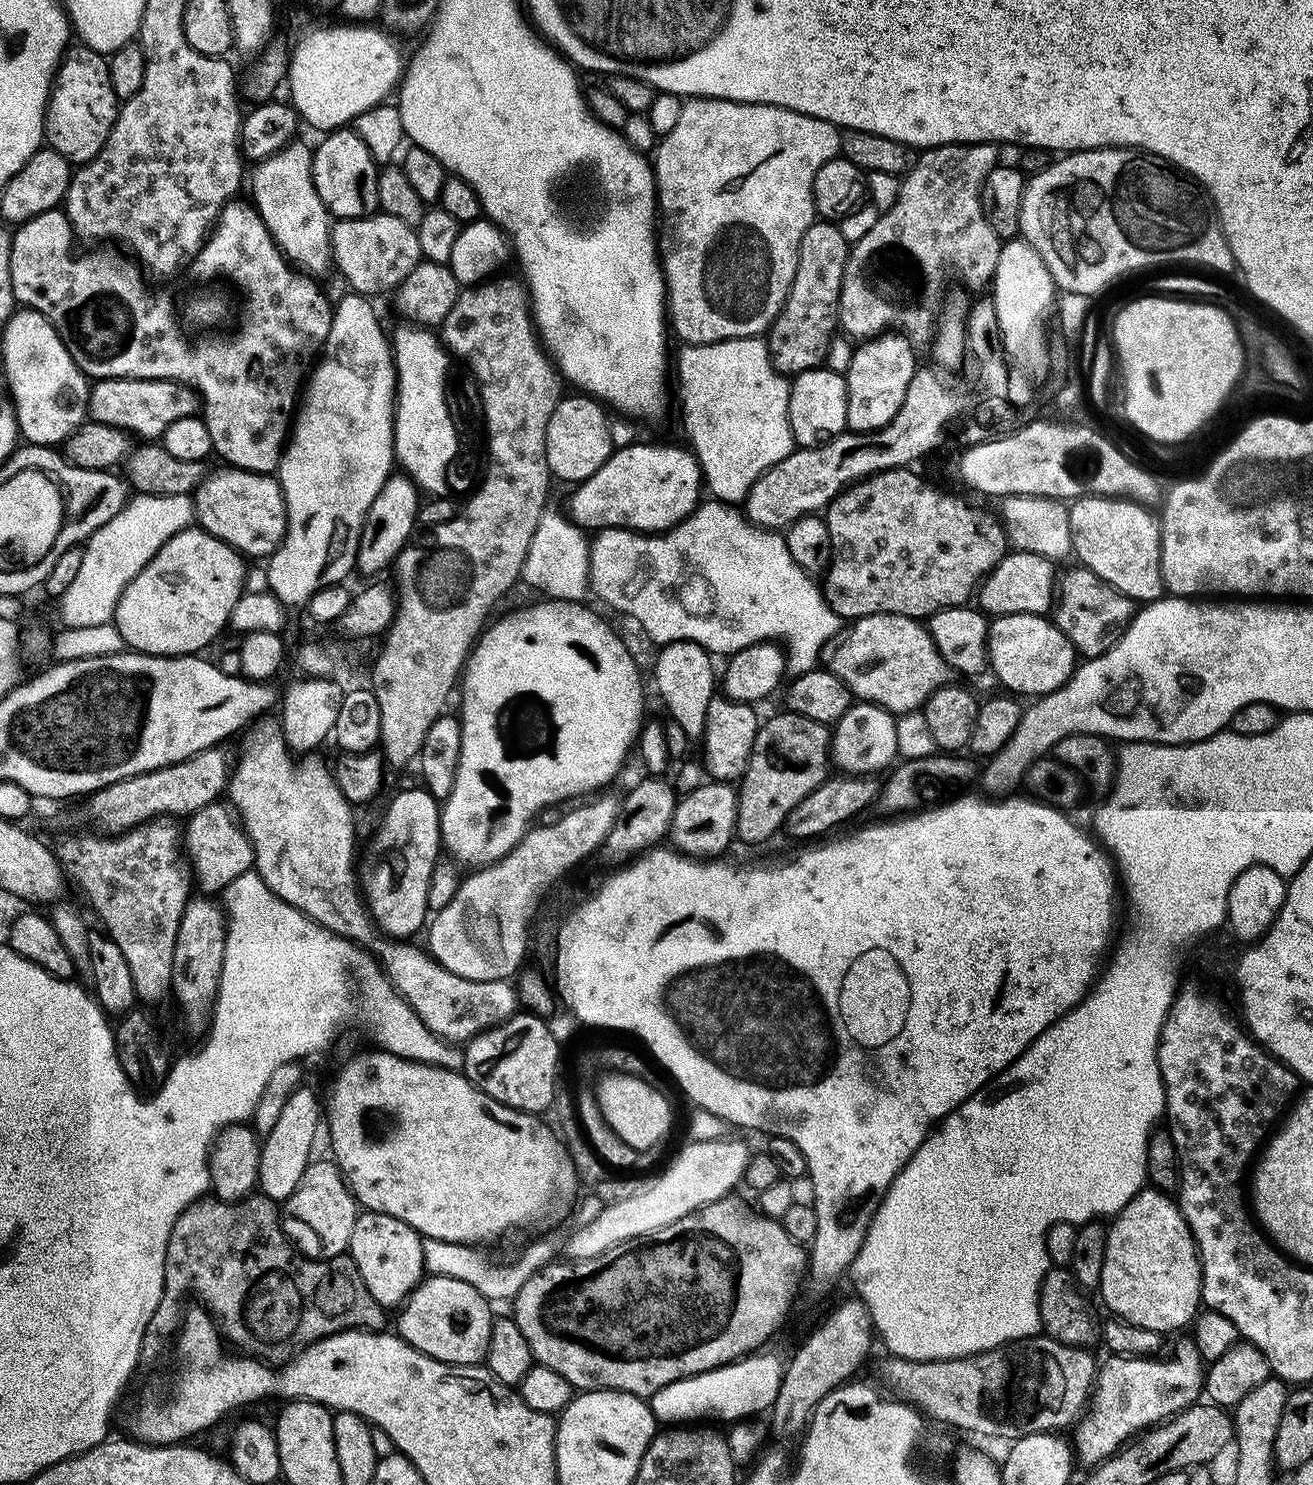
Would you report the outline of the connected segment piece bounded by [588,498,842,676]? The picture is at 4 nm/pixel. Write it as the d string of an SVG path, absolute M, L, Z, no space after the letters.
M715 498L705 499L681 524L675 524L663 534L633 532L631 528L601 528L591 537L588 553L590 554L588 579L595 599L610 602L610 606L638 618L638 622L642 622L642 630L646 630L646 634L650 634L650 638L660 646L674 643L676 640L689 640L717 657L720 655L723 658L729 658L744 647L754 646L755 643L764 641L775 641L782 645L786 653L787 671L792 676L801 676L802 673L809 672L811 668L821 663L820 651L824 647L825 649L829 647L828 640L837 639L842 628L840 616L834 614L834 610L828 605L821 585L804 572L802 566L798 566L798 562L794 562L794 558L790 556L790 550L786 546L783 535L771 528L756 527L739 507L723 503Z

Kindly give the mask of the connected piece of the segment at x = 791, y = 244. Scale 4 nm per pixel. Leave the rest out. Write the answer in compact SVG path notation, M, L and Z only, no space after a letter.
M709 96L688 98L682 103L682 114L674 130L666 134L654 148L654 175L656 178L656 199L658 201L658 255L660 267L664 269L664 290L666 293L666 320L676 331L676 336L685 345L713 344L719 340L733 340L767 333L776 321L776 315L788 297L794 282L794 270L798 270L798 246L802 234L817 219L816 207L812 201L814 174L828 160L840 152L842 132L836 125L795 112L773 104L743 104L737 100L715 100Z

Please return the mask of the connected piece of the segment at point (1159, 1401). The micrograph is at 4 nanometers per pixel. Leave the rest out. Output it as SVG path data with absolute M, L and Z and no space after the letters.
M1188 1338L1188 1340L1180 1340L1176 1344L1176 1356L1172 1356L1169 1360L1156 1360L1160 1358L1153 1358L1152 1356L1113 1356L1107 1357L1108 1361L1099 1365L1096 1373L1096 1382L1090 1397L1090 1403L1083 1416L1080 1417L1078 1423L1075 1425L1074 1433L1076 1432L1076 1440L1074 1439L1074 1453L1075 1459L1082 1465L1095 1466L1101 1464L1103 1460L1109 1460L1115 1452L1119 1452L1125 1444L1129 1443L1133 1438L1145 1433L1150 1428L1155 1428L1156 1425L1164 1423L1169 1420L1171 1416L1176 1416L1179 1412L1183 1412L1185 1408L1192 1407L1201 1399L1204 1390L1204 1378L1206 1375L1206 1361L1201 1358L1200 1351L1196 1348L1195 1339Z

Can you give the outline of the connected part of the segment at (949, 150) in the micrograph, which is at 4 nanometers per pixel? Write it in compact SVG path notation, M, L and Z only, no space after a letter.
M943 144L921 151L916 166L900 180L900 195L890 210L880 213L874 230L851 245L842 278L838 328L842 333L863 342L879 336L881 332L903 332L913 345L931 345L936 335L936 322L946 304L944 283L948 271L957 272L968 288L987 289L998 265L1002 237L986 222L982 210L980 191L986 174L997 167L997 145L994 144Z

